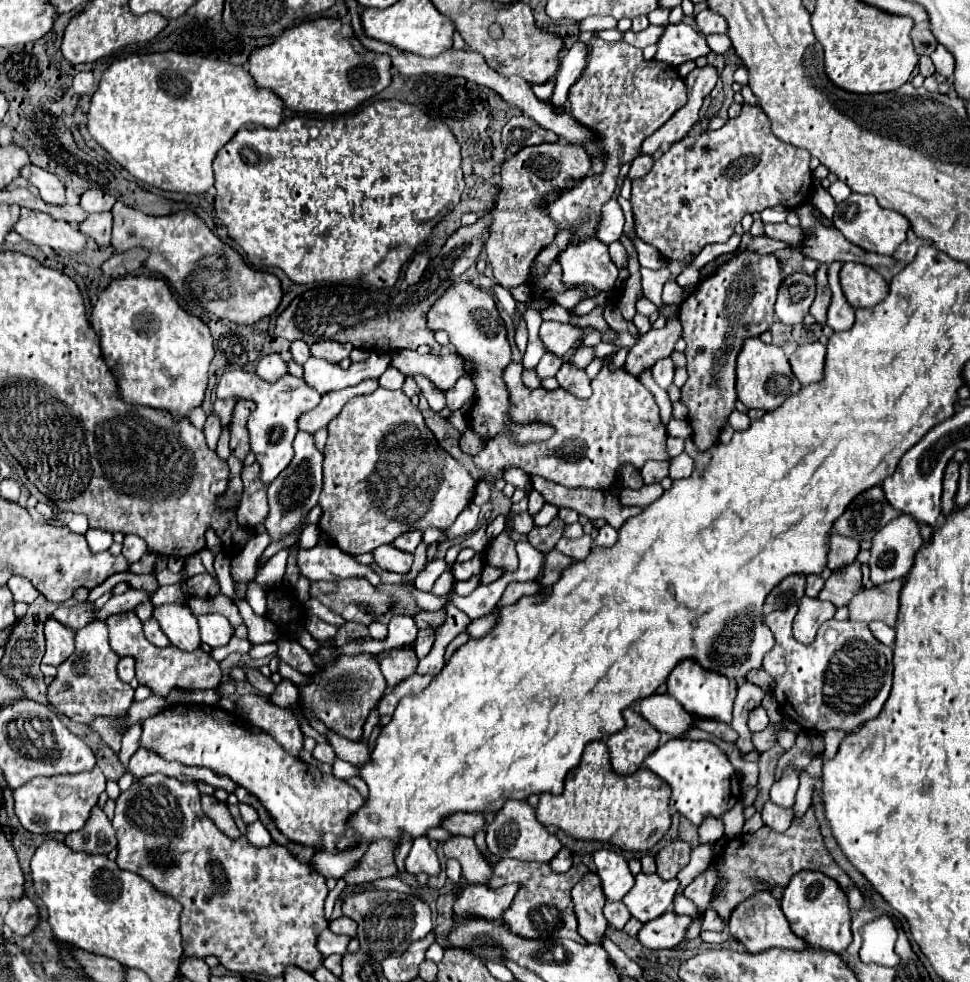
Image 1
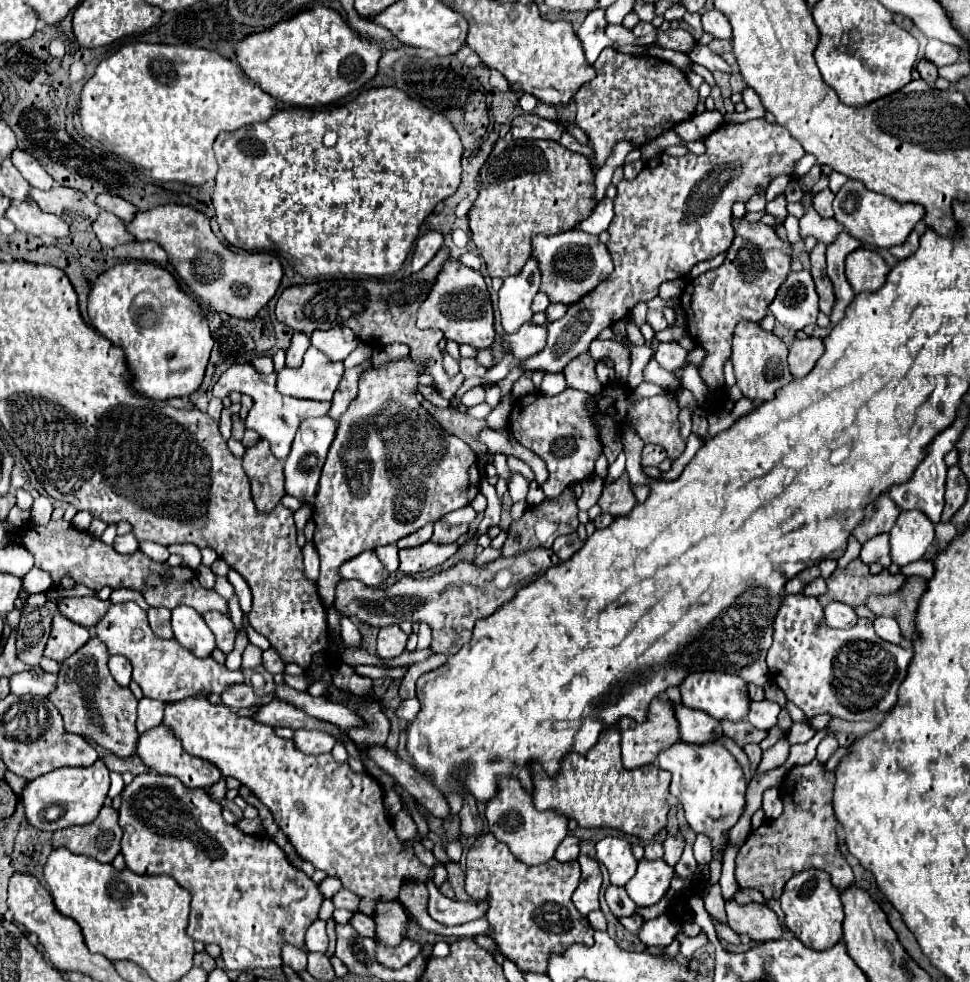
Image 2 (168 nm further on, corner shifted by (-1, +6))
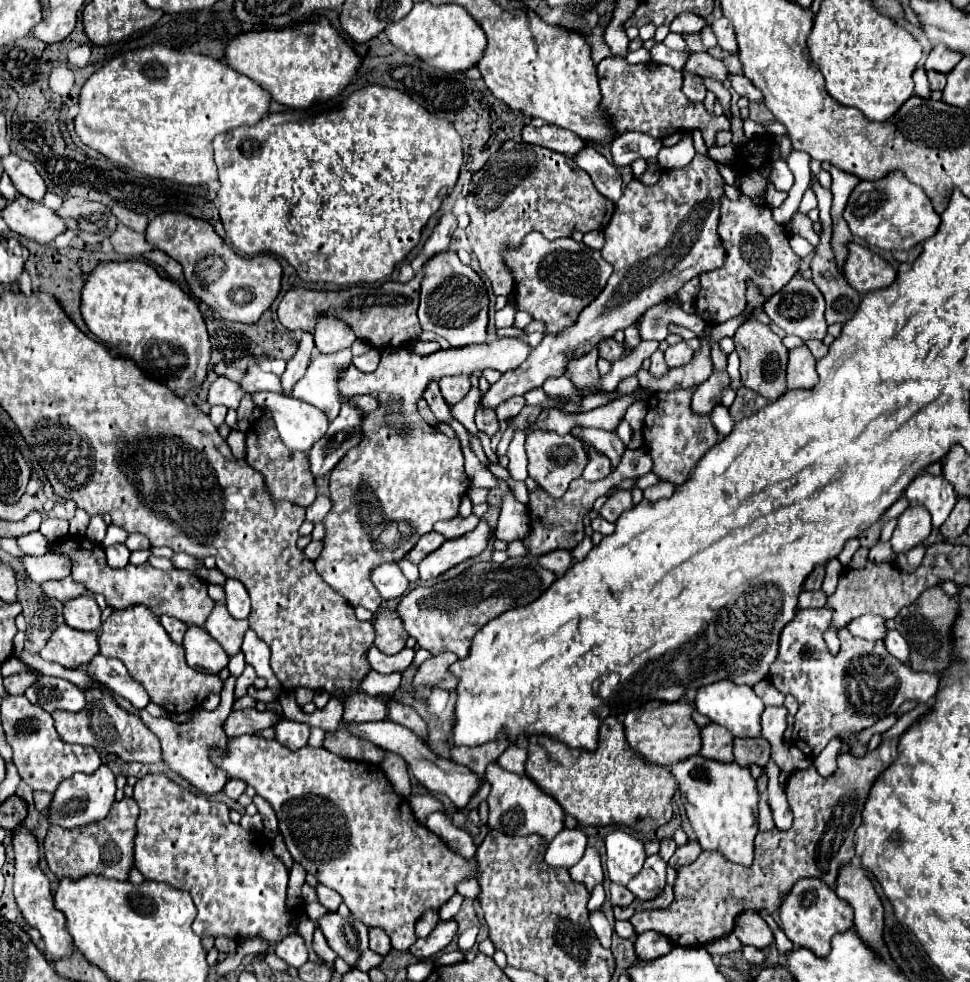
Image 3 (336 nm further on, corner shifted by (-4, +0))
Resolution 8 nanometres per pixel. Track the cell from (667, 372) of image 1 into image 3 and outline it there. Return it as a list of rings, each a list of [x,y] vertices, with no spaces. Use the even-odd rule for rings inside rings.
[[[680,342],[680,344],[674,344],[674,346],[668,346],[666,352],[664,352],[664,360],[668,364],[668,368],[674,368],[674,366],[684,366],[688,364],[692,358],[692,348],[686,346],[686,342]]]

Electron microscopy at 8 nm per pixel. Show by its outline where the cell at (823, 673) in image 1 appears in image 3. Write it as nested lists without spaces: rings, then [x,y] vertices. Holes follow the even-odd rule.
[[[812,608],[812,610],[798,610],[794,620],[788,622],[780,634],[780,648],[778,648],[778,658],[770,666],[770,682],[782,692],[782,694],[792,694],[800,708],[796,712],[796,722],[794,722],[794,732],[792,732],[792,742],[804,752],[804,754],[820,754],[824,746],[834,738],[840,736],[846,744],[852,746],[852,754],[864,756],[866,746],[856,744],[852,738],[854,732],[868,728],[876,724],[880,718],[890,716],[898,710],[898,706],[906,700],[918,700],[920,704],[930,702],[934,696],[936,688],[940,685],[940,674],[930,674],[930,672],[914,672],[908,664],[894,660],[890,652],[886,652],[886,646],[882,640],[870,642],[858,636],[852,636],[846,628],[842,628],[842,648],[838,654],[830,654],[826,650],[826,644],[822,640],[822,634],[832,626],[830,612],[826,608]]]

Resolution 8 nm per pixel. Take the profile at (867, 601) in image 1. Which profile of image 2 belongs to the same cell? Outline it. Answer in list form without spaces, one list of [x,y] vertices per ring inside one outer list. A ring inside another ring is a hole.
[[[909,576],[903,590],[887,596],[871,596],[867,606],[877,616],[893,616],[899,622],[901,634],[907,640],[917,638],[917,626],[915,626],[915,614],[919,606],[919,598],[927,590],[927,580],[919,576]]]

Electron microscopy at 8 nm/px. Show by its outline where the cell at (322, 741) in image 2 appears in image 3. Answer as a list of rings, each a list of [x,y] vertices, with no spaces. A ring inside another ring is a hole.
[[[282,718],[280,724],[276,724],[274,728],[276,728],[276,740],[290,750],[300,750],[308,744],[308,738],[310,738],[310,726],[308,724]]]

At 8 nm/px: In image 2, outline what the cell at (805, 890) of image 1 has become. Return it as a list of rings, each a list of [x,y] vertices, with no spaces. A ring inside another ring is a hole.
[[[803,870],[795,874],[783,890],[781,908],[785,912],[785,926],[799,938],[807,948],[827,950],[835,946],[843,936],[843,906],[839,890],[831,884],[829,874],[823,870]]]

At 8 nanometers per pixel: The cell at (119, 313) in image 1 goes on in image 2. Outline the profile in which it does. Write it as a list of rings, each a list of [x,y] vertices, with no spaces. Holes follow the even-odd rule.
[[[119,262],[97,276],[91,286],[87,312],[91,326],[115,346],[121,346],[127,356],[127,366],[133,374],[133,386],[153,400],[189,398],[203,380],[205,366],[213,348],[213,338],[201,306],[185,294],[177,280],[161,266],[149,262]]]

